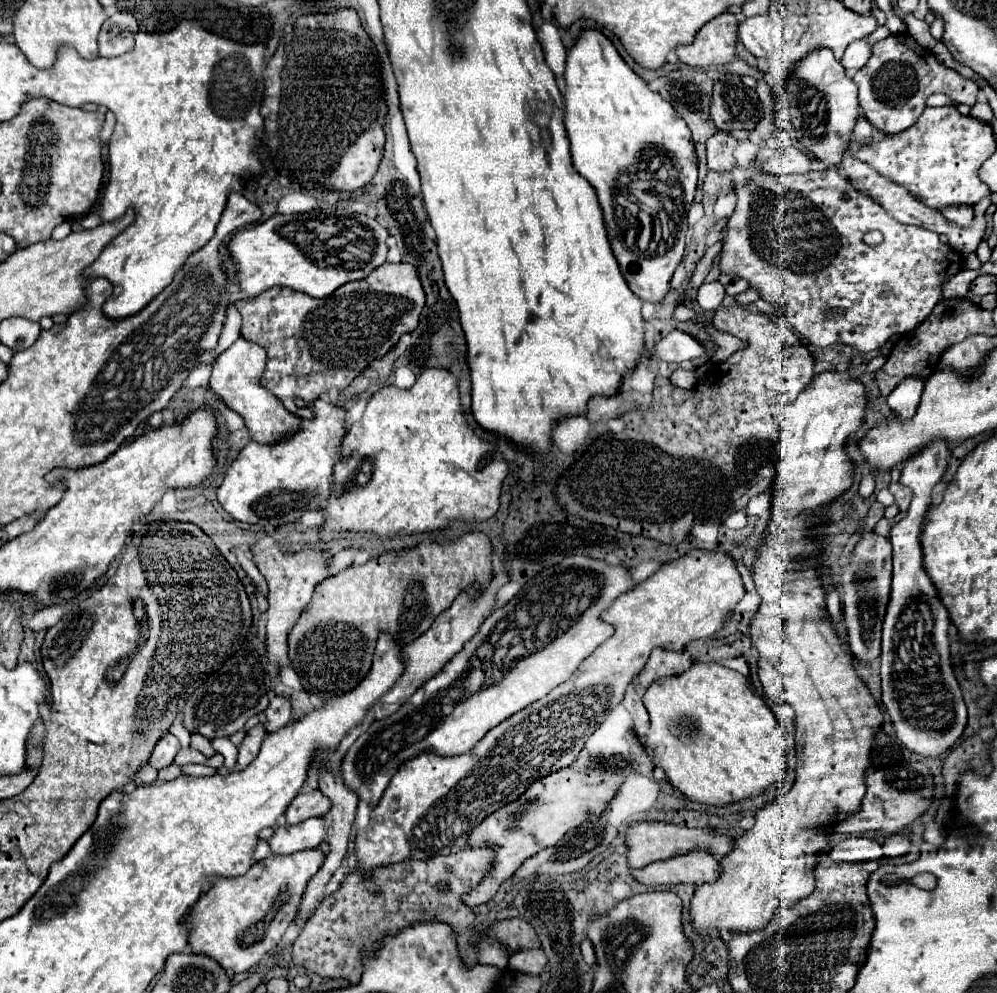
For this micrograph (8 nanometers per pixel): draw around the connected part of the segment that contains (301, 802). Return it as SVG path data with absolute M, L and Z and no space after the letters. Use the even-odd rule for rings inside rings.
M318 789L306 795L296 795L290 807L286 809L286 821L290 825L296 825L310 817L324 817L330 811L330 807L332 807L330 799Z

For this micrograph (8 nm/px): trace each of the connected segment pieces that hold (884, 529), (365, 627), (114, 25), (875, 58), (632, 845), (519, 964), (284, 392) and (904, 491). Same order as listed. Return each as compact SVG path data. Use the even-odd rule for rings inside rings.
M900 513L896 519L886 519L886 517L880 519L880 521L876 523L876 527L874 527L874 533L876 533L876 535L882 535L882 537L888 539L888 537L890 537L890 527L892 527L896 521L900 521L904 515L906 515L906 513Z
M470 531L460 537L456 543L440 543L440 541L422 541L418 547L404 551L402 555L386 553L380 557L368 559L360 567L350 567L330 579L324 579L312 597L312 603L300 615L300 623L292 629L290 635L290 663L298 673L302 687L306 693L320 697L322 701L352 691L370 671L372 655L376 649L376 641L380 633L388 633L400 647L406 647L420 635L424 635L434 619L446 611L452 601L476 585L480 589L488 587L492 579L492 545L484 533Z
M114 13L108 17L98 35L98 47L102 57L118 57L132 49L138 23L128 13Z
M908 33L890 35L888 39L878 41L872 47L872 57L866 67L856 73L854 83L858 85L858 99L866 119L884 135L896 135L908 129L922 115L926 99L932 93L944 93L956 103L974 107L976 95L980 91L974 81L968 81L956 71L938 63L934 53L918 45Z
M636 821L628 825L626 845L628 845L628 853L626 853L628 867L642 869L654 861L670 859L690 851L706 851L710 855L716 855L716 859L720 859L724 853L732 849L732 839L722 833L712 835L710 829L688 829L688 827L678 827L674 823L664 823L664 821Z
M528 949L528 951L518 951L516 955L510 957L510 969L514 971L524 971L532 975L540 975L546 967L546 953L542 949Z
M384 263L378 269L374 269L366 279L338 287L328 299L314 299L288 287L272 287L262 295L254 297L252 301L236 301L234 305L242 315L242 337L264 347L268 355L260 385L264 387L266 381L266 389L270 389L272 395L278 397L282 405L296 417L312 419L314 411L310 407L322 393L326 393L328 389L346 389L352 383L352 379L356 379L374 359L384 357L398 343L400 335L412 333L416 329L420 317L416 315L416 311L424 309L424 301L424 289L420 287L420 279L412 265ZM296 398L306 401L308 405L304 409L296 407Z
M892 483L890 485L890 491L896 497L896 505L900 507L900 511L906 511L908 505L910 505L910 501L912 501L912 489L910 487L904 487L900 483Z

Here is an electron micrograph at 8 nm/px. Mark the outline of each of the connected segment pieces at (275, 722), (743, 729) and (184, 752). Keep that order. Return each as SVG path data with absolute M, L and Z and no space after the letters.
M276 695L270 699L270 705L268 709L264 711L266 719L264 719L264 727L266 727L266 733L272 733L276 729L282 729L284 725L290 723L290 713L292 713L292 707L288 703L288 699Z
M692 663L692 667L688 671L684 671L682 675L664 677L664 679L658 679L656 683L652 683L652 687L648 687L648 691L644 693L642 699L644 699L644 707L650 713L650 729L646 735L646 745L650 745L654 751L654 765L662 767L668 781L680 793L684 793L690 801L704 803L704 805L730 805L730 803L736 803L742 799L756 797L756 795L764 793L772 783L784 779L784 773L786 773L786 733L784 733L782 725L778 723L774 711L752 691L748 677L740 675L738 671L726 669L720 663Z
M186 747L186 749L180 749L174 763L176 765L188 765L188 763L206 763L208 759L200 753L200 751L194 751L192 747Z

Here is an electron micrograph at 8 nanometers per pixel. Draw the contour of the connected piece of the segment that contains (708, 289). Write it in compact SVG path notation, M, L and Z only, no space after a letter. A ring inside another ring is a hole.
M718 281L700 285L700 291L698 291L698 305L700 305L704 311L718 309L720 303L722 303L722 299L724 299L724 287L722 287Z

